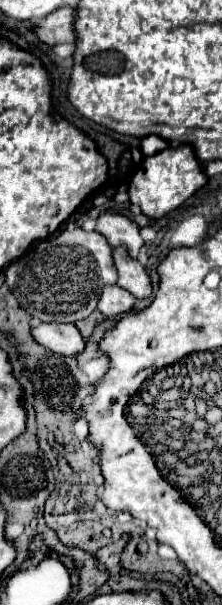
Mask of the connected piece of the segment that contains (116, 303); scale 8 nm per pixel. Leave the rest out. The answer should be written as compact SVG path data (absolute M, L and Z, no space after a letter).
M106 286L102 290L102 296L100 296L100 302L98 302L98 310L108 316L108 318L114 318L114 316L120 316L120 314L128 314L136 304L136 298L122 290L120 286Z

